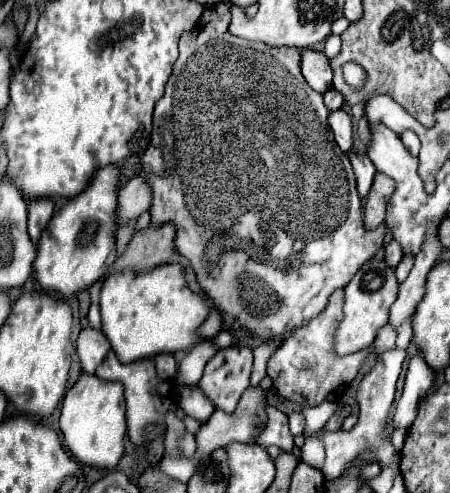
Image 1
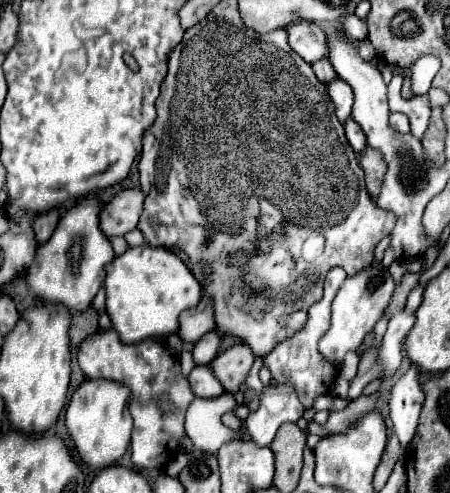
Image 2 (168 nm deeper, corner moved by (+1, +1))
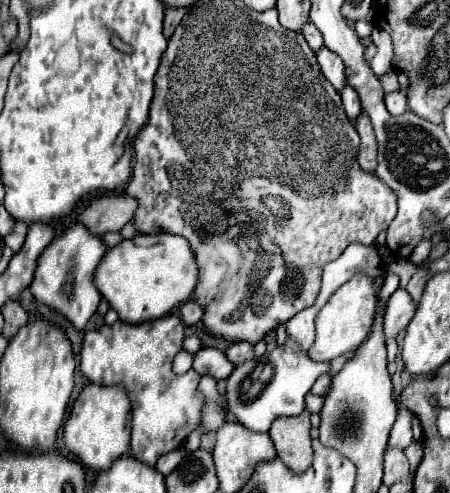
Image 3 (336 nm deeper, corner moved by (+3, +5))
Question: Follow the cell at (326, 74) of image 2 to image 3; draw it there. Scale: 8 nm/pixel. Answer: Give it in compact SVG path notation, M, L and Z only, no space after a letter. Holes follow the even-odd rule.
M306 25L304 27L304 33L302 33L304 37L306 37L306 41L308 41L308 45L310 45L310 49L314 51L314 53L318 53L322 47L324 47L324 43L322 43L322 33L314 27L314 25Z

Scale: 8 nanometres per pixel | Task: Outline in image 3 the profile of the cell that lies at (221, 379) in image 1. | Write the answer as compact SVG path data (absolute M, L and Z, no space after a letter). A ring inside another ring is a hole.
M240 341L240 343L232 343L228 349L226 349L226 357L228 361L232 361L232 365L242 365L244 361L250 361L254 357L252 353L252 345L248 345L246 341Z

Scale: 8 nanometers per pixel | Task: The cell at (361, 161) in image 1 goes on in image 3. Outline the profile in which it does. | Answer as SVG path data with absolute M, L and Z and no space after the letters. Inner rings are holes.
M346 85L344 91L340 93L340 97L342 97L344 111L348 113L348 119L350 119L350 121L356 121L356 117L362 113L362 109L360 109L360 99L358 99L356 91L354 91L350 85Z

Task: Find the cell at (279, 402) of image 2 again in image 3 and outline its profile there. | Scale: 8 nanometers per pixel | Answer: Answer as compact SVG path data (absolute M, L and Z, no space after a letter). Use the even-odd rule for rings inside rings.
M292 341L284 343L284 347L274 347L270 353L270 363L272 363L272 377L266 383L266 387L260 391L256 399L248 403L248 399L242 399L240 395L240 385L248 377L248 365L236 367L234 373L228 377L228 389L226 389L226 399L228 399L228 411L234 413L234 417L246 425L246 429L254 433L268 433L272 421L278 417L292 417L300 415L304 411L304 395L310 391L314 381L330 371L330 363L316 363L310 357L306 357Z

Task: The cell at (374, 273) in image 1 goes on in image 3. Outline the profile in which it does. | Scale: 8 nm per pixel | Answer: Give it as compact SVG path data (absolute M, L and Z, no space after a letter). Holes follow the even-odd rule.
M356 273L350 281L346 281L322 307L322 311L316 317L316 341L310 349L310 357L314 361L332 361L340 357L342 353L360 347L360 343L366 339L366 333L370 331L374 313L376 313L378 297L374 291L374 281L366 277L364 273Z

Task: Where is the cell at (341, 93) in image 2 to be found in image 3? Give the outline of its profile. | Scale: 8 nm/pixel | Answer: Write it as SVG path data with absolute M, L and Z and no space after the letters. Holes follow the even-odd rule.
M322 47L322 49L318 51L318 63L320 63L320 67L322 67L324 77L326 77L326 79L334 85L334 89L340 93L340 89L344 89L344 85L346 85L346 75L344 75L344 63L342 63L342 59L340 59L336 53L332 53L330 49Z

